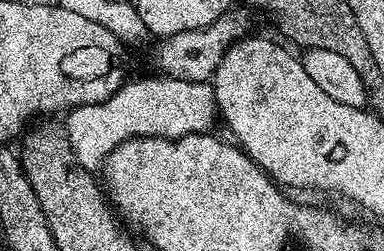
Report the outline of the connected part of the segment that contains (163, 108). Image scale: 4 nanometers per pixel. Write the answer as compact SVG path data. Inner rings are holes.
M154 75L124 82L122 88L101 104L70 110L63 121L79 165L94 172L121 143L135 137L168 137L179 140L187 134L208 132L218 120L215 88L210 82L177 80Z

